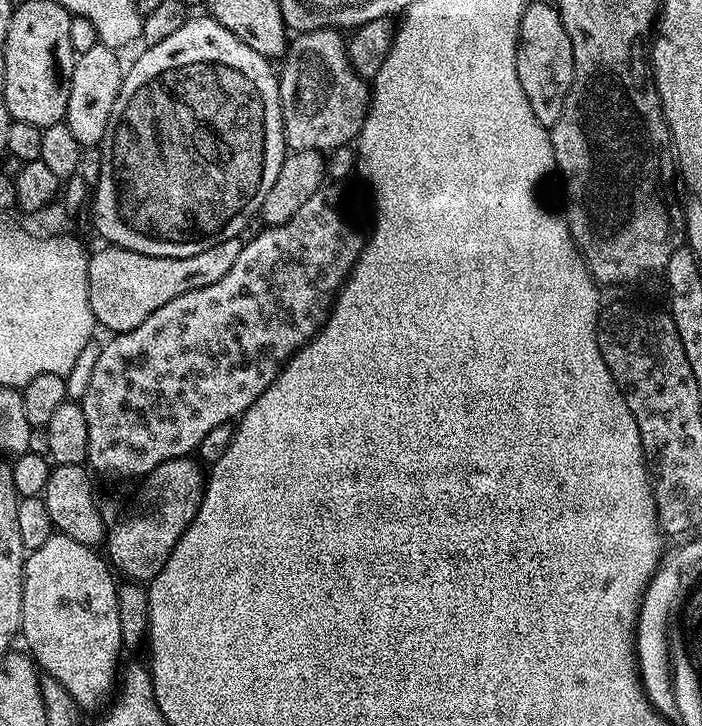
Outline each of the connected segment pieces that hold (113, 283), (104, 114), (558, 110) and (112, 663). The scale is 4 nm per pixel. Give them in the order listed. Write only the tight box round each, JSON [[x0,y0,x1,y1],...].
[[88,236,245,334],[63,44,125,148],[516,3,574,126],[19,534,122,710]]

